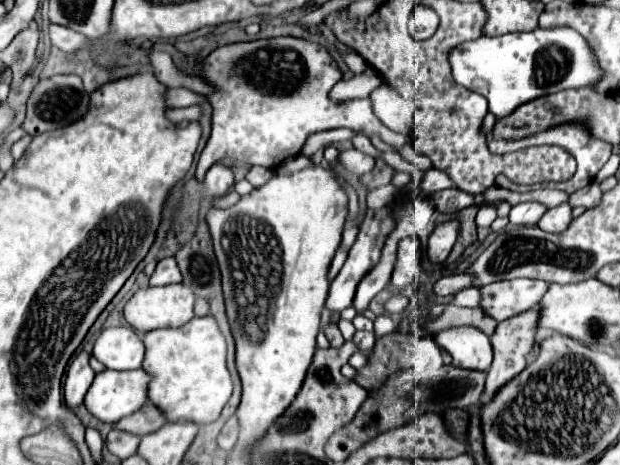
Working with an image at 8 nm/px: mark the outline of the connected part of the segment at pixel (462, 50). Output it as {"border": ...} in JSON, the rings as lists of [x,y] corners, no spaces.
{"border":[[[569,27],[533,29],[529,33],[507,33],[499,37],[477,37],[459,43],[447,53],[455,83],[481,93],[489,101],[489,111],[495,117],[505,117],[509,111],[529,99],[557,93],[563,89],[589,87],[601,79],[593,51],[585,47],[585,39]]]}

